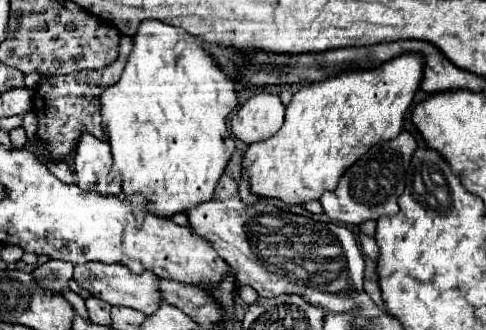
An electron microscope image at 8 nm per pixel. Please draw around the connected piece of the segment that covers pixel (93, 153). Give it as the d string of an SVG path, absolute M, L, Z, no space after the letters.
M82 135L74 153L76 167L76 183L84 191L98 191L102 195L120 195L122 185L120 179L108 181L108 173L112 167L110 145L94 135Z

